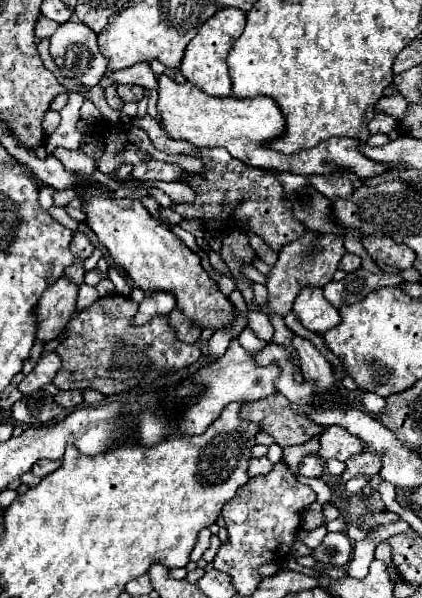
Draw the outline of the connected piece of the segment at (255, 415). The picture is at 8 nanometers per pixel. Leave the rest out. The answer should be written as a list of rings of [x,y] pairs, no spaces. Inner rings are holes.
[[[271,394],[257,404],[253,402],[249,406],[243,406],[241,416],[261,424],[263,432],[271,434],[283,448],[303,444],[325,430],[325,426],[311,422],[307,416],[295,414],[291,410],[291,402],[281,394]]]

